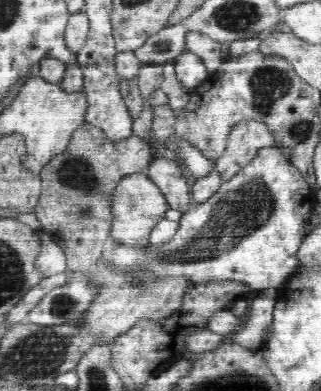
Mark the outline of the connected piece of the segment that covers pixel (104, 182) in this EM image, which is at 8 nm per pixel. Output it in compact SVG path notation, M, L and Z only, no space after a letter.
M84 123L73 132L67 149L50 159L39 175L42 189L34 213L43 233L64 250L66 267L70 273L92 272L104 257L111 235L112 197L119 181L126 175L145 172L151 162L149 143L135 135L124 140L109 140L101 128Z

